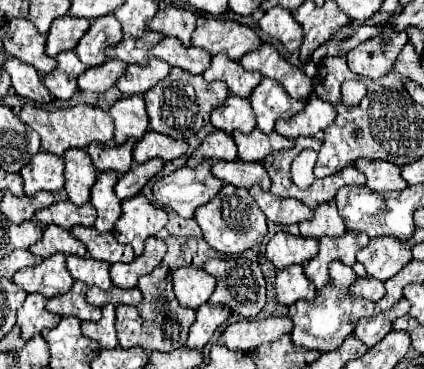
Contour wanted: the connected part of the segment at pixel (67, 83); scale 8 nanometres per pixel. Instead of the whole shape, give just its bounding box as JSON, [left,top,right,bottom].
[42,51,86,99]

